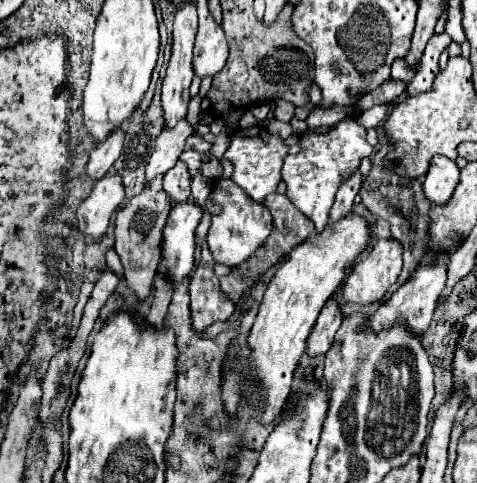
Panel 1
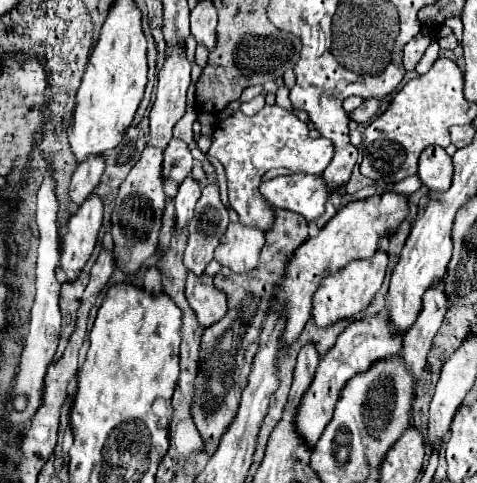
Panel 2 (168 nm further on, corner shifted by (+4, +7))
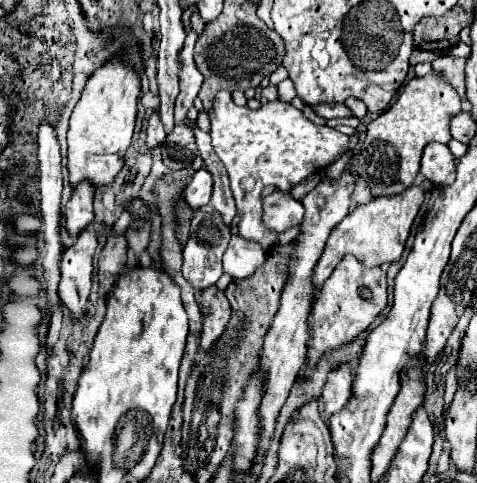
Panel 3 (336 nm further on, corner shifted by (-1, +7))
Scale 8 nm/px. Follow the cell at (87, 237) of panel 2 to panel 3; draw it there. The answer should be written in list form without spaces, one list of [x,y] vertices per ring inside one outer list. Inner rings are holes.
[[[89,229],[75,239],[75,243],[63,253],[65,257],[61,259],[59,299],[71,311],[73,321],[79,321],[87,313],[95,247],[97,235],[93,229]]]

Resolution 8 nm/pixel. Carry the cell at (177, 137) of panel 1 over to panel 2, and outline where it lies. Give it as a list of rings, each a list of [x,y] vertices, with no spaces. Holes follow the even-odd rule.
[[[184,53],[166,57],[158,73],[156,101],[150,109],[150,141],[148,145],[166,149],[172,139],[174,125],[186,113],[186,91],[190,85],[190,63]]]

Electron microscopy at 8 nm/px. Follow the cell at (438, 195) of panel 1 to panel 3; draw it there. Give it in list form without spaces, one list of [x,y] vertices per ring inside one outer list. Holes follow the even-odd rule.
[[[429,143],[421,157],[421,173],[433,185],[451,185],[455,181],[455,157],[443,143]]]

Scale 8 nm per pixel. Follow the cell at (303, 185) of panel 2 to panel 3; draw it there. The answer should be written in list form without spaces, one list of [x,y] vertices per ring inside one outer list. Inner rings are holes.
[[[275,191],[263,199],[263,225],[273,233],[283,233],[303,221],[303,205],[289,193]]]

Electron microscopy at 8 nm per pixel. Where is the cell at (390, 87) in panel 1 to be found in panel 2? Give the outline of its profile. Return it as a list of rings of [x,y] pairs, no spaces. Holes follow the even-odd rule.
[[[366,99],[354,113],[350,113],[350,119],[356,123],[366,123],[370,117],[376,115],[376,111],[380,109],[380,101],[378,99]]]

